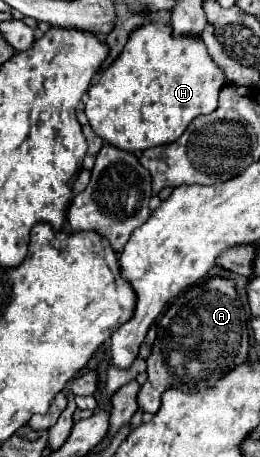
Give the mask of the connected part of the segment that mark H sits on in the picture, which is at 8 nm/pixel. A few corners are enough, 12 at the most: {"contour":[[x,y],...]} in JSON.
{"contour":[[147,22],[89,88],[93,132],[127,152],[217,108],[203,40]]}

